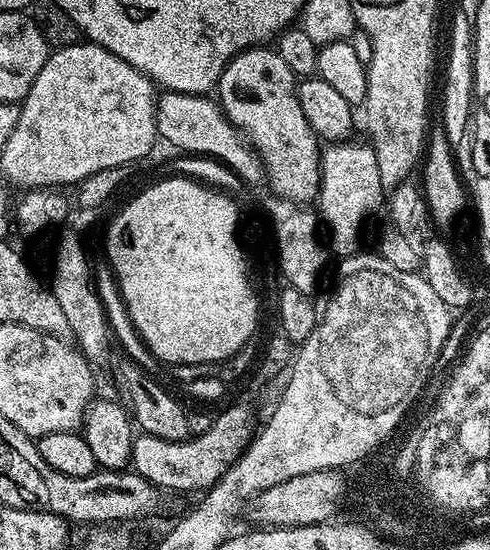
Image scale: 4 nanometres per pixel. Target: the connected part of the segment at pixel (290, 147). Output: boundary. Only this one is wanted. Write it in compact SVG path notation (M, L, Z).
M260 46L257 48L247 48L244 52L237 53L237 55L235 55L234 58L232 58L232 60L225 66L225 70L221 74L221 78L219 79L219 83L217 85L217 93L219 92L219 96L217 95L217 103L219 107L222 108L223 113L227 115L234 128L242 131L251 147L255 149L255 153L259 155L260 160L263 162L266 183L271 183L272 190L270 191L274 193L276 197L282 197L284 200L294 201L296 204L303 206L309 202L306 200L314 201L316 197L318 197L319 183L321 182L321 174L323 171L319 165L319 161L321 159L321 141L319 137L315 135L315 131L313 131L309 126L309 122L301 110L299 99L295 93L296 87L297 77L295 72L293 70L289 70L289 65L286 64L285 58L281 58L281 54L274 47Z

